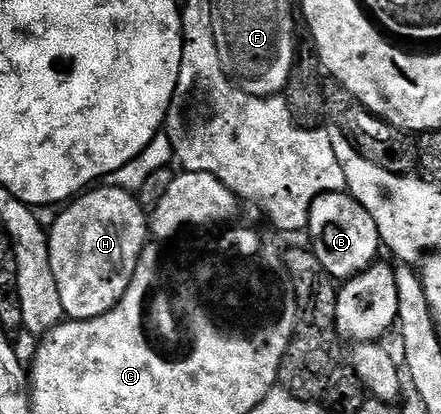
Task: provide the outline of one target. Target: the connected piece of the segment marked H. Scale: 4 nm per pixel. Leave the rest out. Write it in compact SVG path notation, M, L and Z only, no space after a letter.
M94 187L89 191L83 192L81 195L73 198L61 210L62 214L54 221L54 226L49 226L50 234L50 258L52 259L52 275L56 277L56 287L60 289L60 303L62 304L62 312L69 320L72 321L90 321L93 317L104 315L108 311L112 311L120 303L120 299L130 292L130 284L132 283L132 275L138 266L138 260L148 244L148 213L138 202L137 196L129 189L115 189L113 187L105 187L106 189L98 189L102 187Z

